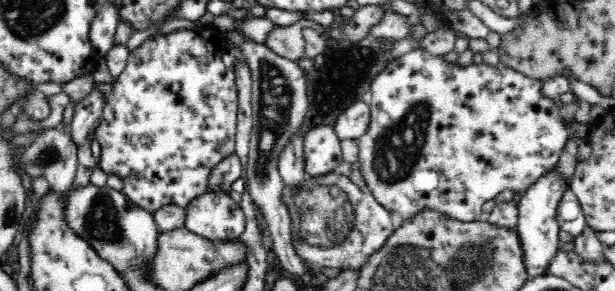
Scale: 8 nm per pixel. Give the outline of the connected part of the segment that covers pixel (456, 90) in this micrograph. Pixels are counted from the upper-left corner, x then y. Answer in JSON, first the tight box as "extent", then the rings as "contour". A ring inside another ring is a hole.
{"extent":[357,46,589,223],"contour":[[[412,46],[408,53],[389,61],[388,65],[370,82],[372,91],[369,105],[370,123],[366,133],[357,139],[360,171],[362,177],[364,177],[366,189],[372,194],[372,197],[380,205],[383,205],[384,209],[390,214],[392,212],[398,213],[403,222],[410,222],[416,214],[425,210],[434,210],[434,212],[448,215],[448,218],[452,220],[466,223],[479,221],[485,218],[482,213],[482,205],[485,201],[494,199],[498,193],[508,191],[508,189],[523,196],[530,185],[534,185],[540,177],[548,175],[550,171],[557,167],[558,159],[564,153],[570,135],[586,138],[589,131],[588,123],[584,124],[583,122],[576,122],[576,120],[567,124],[564,122],[564,118],[560,115],[560,107],[556,105],[555,99],[542,94],[542,80],[526,77],[501,62],[493,66],[482,62],[481,64],[471,63],[462,67],[458,66],[457,62],[452,64],[444,60],[444,56],[435,56],[422,48]]]}

